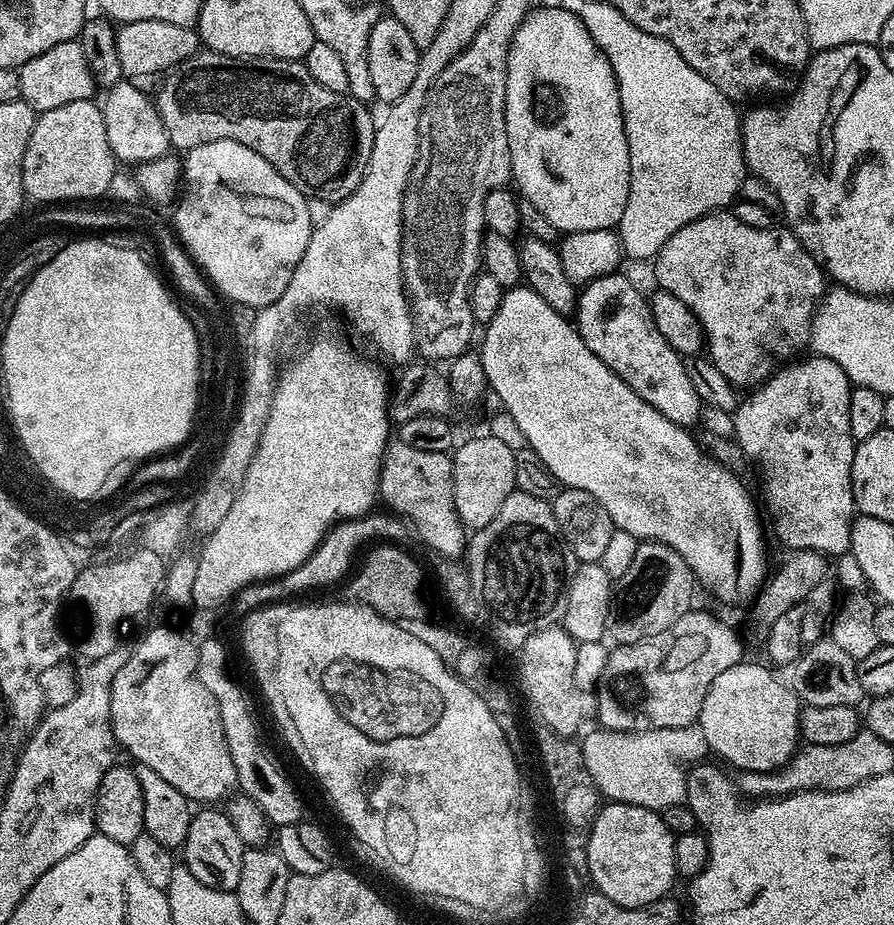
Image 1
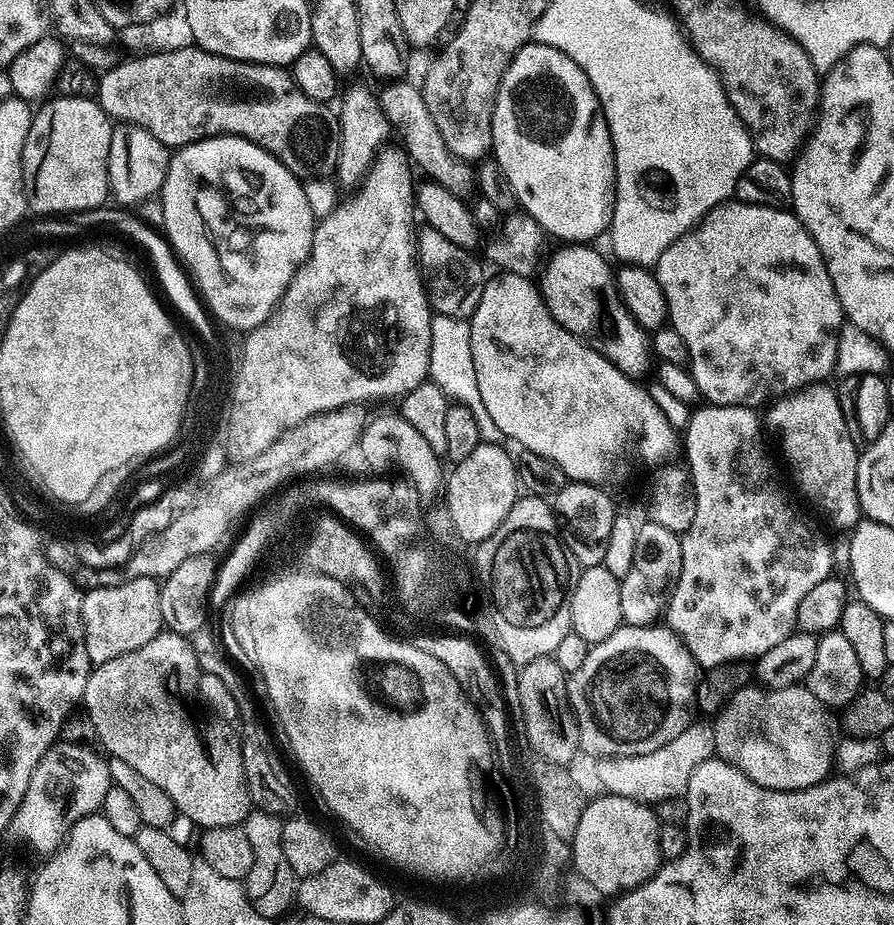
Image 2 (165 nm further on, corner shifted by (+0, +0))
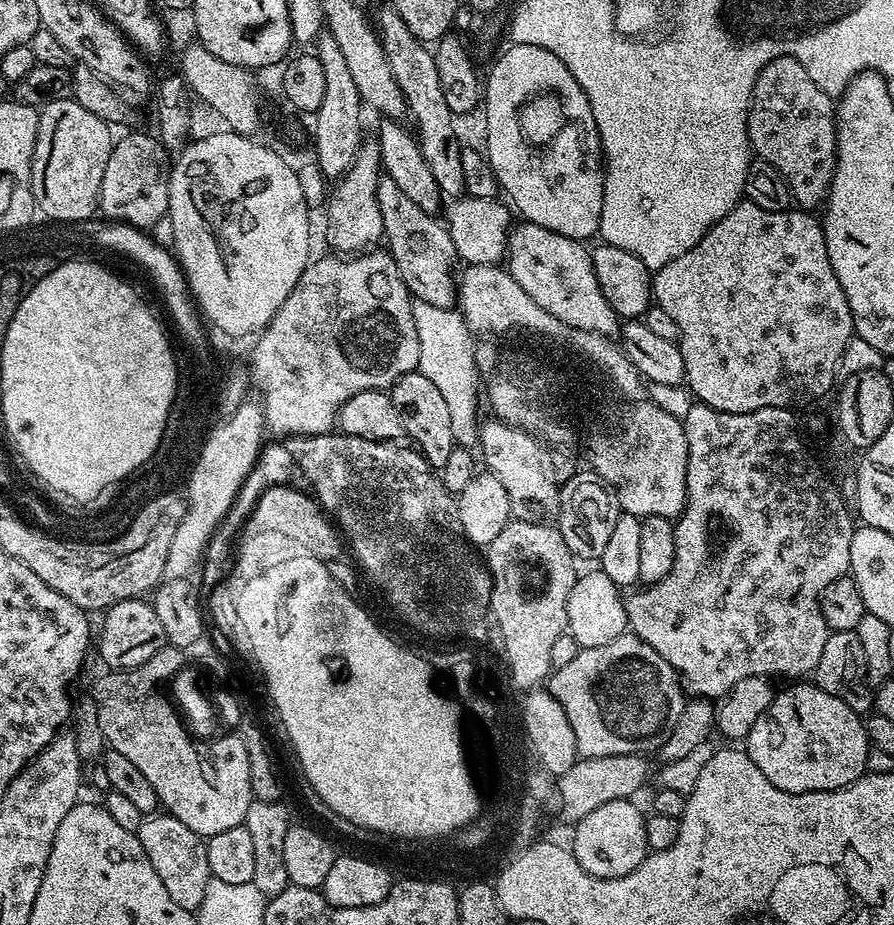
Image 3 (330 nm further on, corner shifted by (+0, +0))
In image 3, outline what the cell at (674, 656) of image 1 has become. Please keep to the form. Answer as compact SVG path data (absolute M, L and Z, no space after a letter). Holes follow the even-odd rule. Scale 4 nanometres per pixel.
M625 634L614 638L614 642L606 642L606 646L581 648L580 653L578 653L574 659L566 662L566 666L555 669L555 671L551 673L546 688L547 691L551 692L552 697L562 706L562 710L566 710L566 718L574 730L576 751L581 757L647 754L646 752L650 751L651 748L653 748L653 750L659 749L667 736L671 734L675 723L678 722L678 716L682 714L686 701L686 693L676 669L670 666L670 662L666 662L666 658L662 658L662 654L658 654L658 650L654 650L646 642L642 642L635 634Z

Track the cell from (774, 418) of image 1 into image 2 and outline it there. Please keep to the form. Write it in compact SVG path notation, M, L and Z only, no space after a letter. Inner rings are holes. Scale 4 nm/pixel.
M822 382L810 384L779 397L767 409L766 424L777 432L782 454L801 494L840 530L838 532L846 532L854 528L862 516L857 492L860 450L850 438L839 393L828 386Z

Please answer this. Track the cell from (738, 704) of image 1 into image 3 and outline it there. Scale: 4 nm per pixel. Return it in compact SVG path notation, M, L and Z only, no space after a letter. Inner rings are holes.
M815 682L789 684L792 684L789 688L781 687L777 691L762 718L754 722L746 737L746 751L754 766L758 766L758 770L762 770L762 774L766 774L766 778L770 778L774 786L778 786L778 790L786 790L790 794L832 792L836 788L853 784L856 779L865 775L868 767L868 729L861 713L846 706L842 698L826 694L826 690L819 688Z

